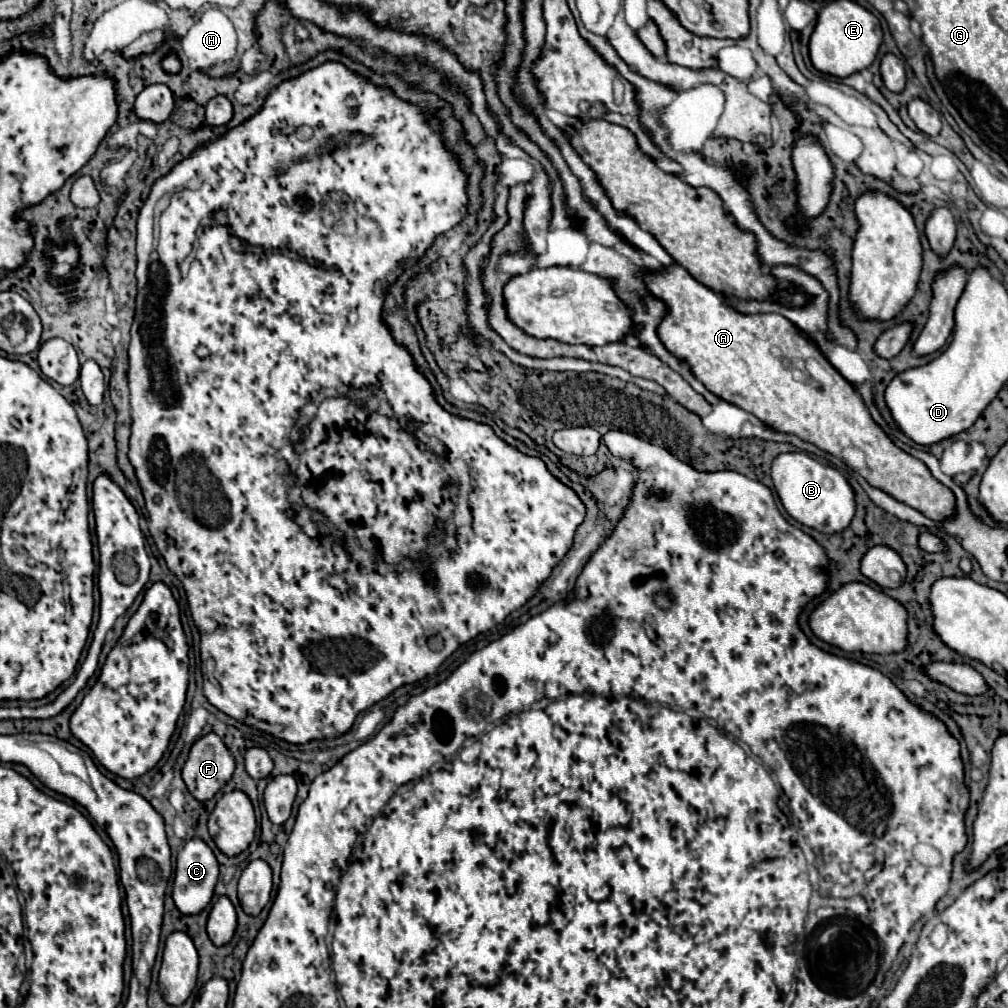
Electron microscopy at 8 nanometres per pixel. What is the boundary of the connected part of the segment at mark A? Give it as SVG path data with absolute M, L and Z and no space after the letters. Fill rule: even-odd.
M670 266L646 276L646 284L670 308L670 314L658 328L660 340L692 368L694 376L712 394L754 414L770 428L794 434L836 458L848 446L862 450L866 466L858 468L858 474L870 486L882 488L894 500L922 512L934 522L954 516L954 492L940 484L924 462L894 446L874 422L854 386L784 316L738 314L722 296L696 282L682 266Z

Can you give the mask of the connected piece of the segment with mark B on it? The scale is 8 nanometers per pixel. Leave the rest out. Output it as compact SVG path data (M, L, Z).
M804 452L780 454L772 462L772 482L786 512L800 524L824 534L842 532L854 516L854 492L846 478L832 466L824 466Z

